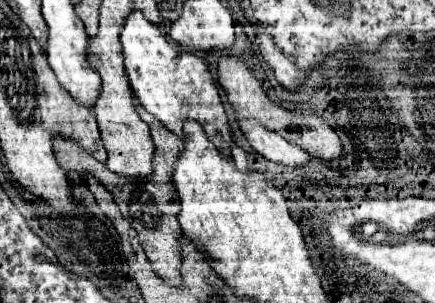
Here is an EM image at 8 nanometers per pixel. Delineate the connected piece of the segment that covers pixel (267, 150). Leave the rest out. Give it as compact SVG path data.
M238 117L238 127L252 145L252 149L266 159L272 159L282 165L302 165L310 159L306 151L302 151L298 145L292 145L286 141L280 133L266 129L262 123L258 123L254 117Z

